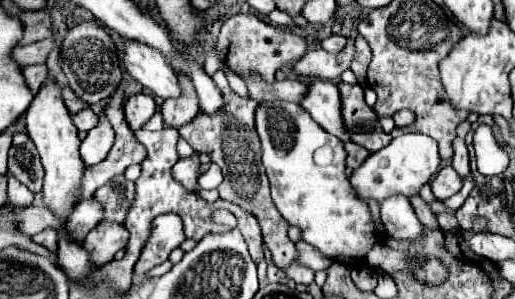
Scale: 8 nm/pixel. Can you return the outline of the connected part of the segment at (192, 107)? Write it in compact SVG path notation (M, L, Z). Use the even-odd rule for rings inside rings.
M177 73L177 81L181 87L181 95L177 99L165 99L165 103L161 105L165 127L175 127L175 129L189 123L199 113L197 93L193 83L185 75L179 75L179 73Z

